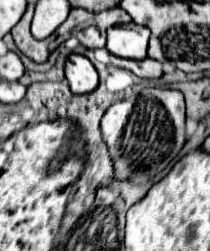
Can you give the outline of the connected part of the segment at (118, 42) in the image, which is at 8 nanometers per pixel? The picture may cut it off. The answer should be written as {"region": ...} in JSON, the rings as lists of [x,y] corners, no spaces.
{"region":[[[133,21],[127,25],[115,25],[107,29],[107,39],[109,39],[107,49],[117,57],[145,59],[149,37],[151,31],[143,25],[135,25]]]}

